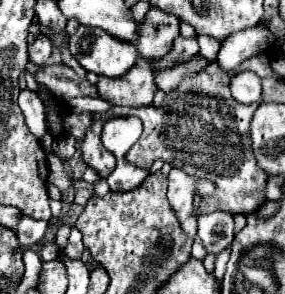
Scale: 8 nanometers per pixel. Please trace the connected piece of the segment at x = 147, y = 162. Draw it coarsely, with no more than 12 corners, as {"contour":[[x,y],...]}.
{"contour":[[212,61],[160,107],[126,161],[210,179],[200,213],[254,213],[266,173],[248,105]]}

